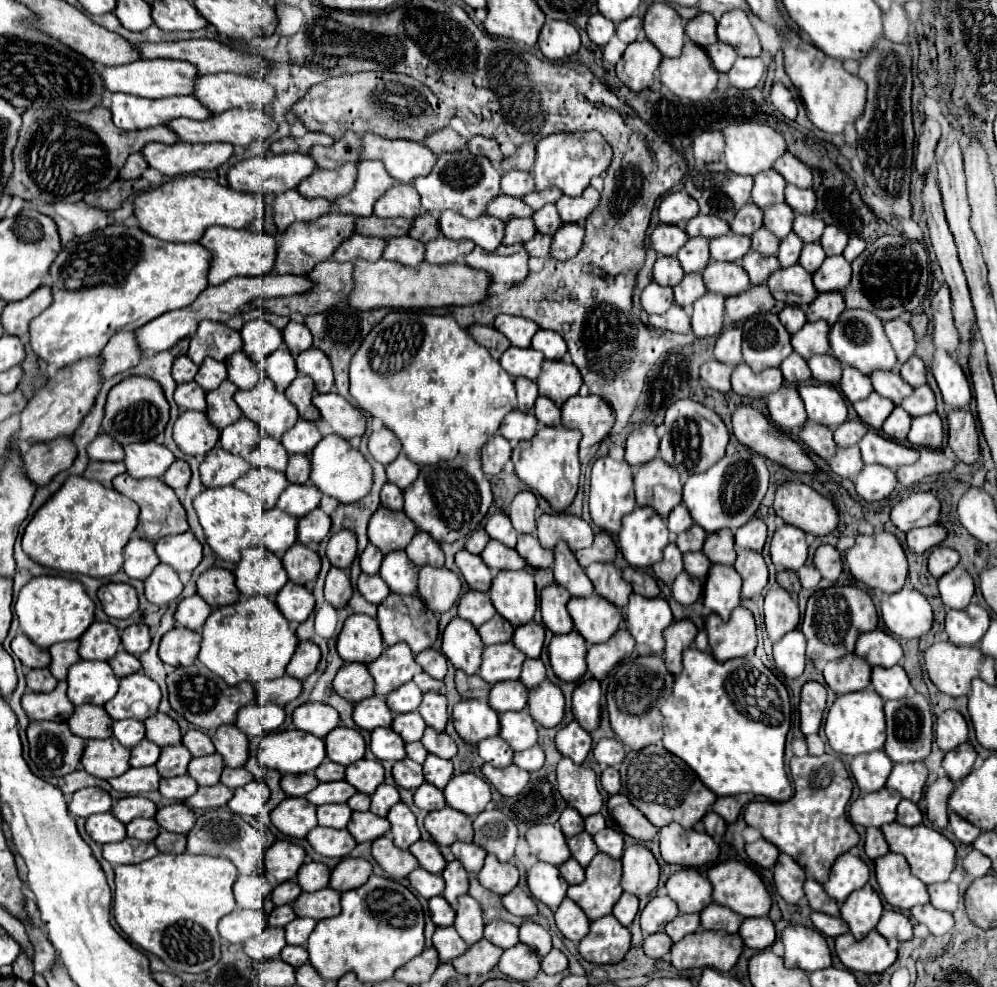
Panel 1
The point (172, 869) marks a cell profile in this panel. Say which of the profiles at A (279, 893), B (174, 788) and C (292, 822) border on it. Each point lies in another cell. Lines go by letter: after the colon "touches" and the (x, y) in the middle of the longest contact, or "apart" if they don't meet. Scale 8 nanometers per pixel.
A: apart
B: apart
C: apart

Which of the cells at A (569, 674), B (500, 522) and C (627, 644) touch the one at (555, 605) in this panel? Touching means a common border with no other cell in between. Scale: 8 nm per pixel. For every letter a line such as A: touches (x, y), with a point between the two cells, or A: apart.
A: touches (564, 633)
B: apart
C: apart

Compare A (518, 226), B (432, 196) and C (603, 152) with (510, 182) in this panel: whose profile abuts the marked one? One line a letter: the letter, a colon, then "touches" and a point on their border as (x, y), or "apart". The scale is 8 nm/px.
A: apart
B: touches (500, 183)
C: touches (534, 180)

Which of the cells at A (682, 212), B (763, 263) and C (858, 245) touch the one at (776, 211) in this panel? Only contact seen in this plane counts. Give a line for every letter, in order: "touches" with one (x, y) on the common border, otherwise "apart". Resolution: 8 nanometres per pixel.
A: apart
B: apart
C: apart

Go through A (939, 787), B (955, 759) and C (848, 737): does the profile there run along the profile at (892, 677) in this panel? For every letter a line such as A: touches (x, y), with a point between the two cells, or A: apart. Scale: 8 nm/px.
A: apart
B: apart
C: touches (878, 694)

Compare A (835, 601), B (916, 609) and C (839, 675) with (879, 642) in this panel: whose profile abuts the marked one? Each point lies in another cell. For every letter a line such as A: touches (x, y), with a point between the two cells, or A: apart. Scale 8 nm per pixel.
A: touches (859, 635)
B: touches (890, 633)
C: touches (864, 659)

